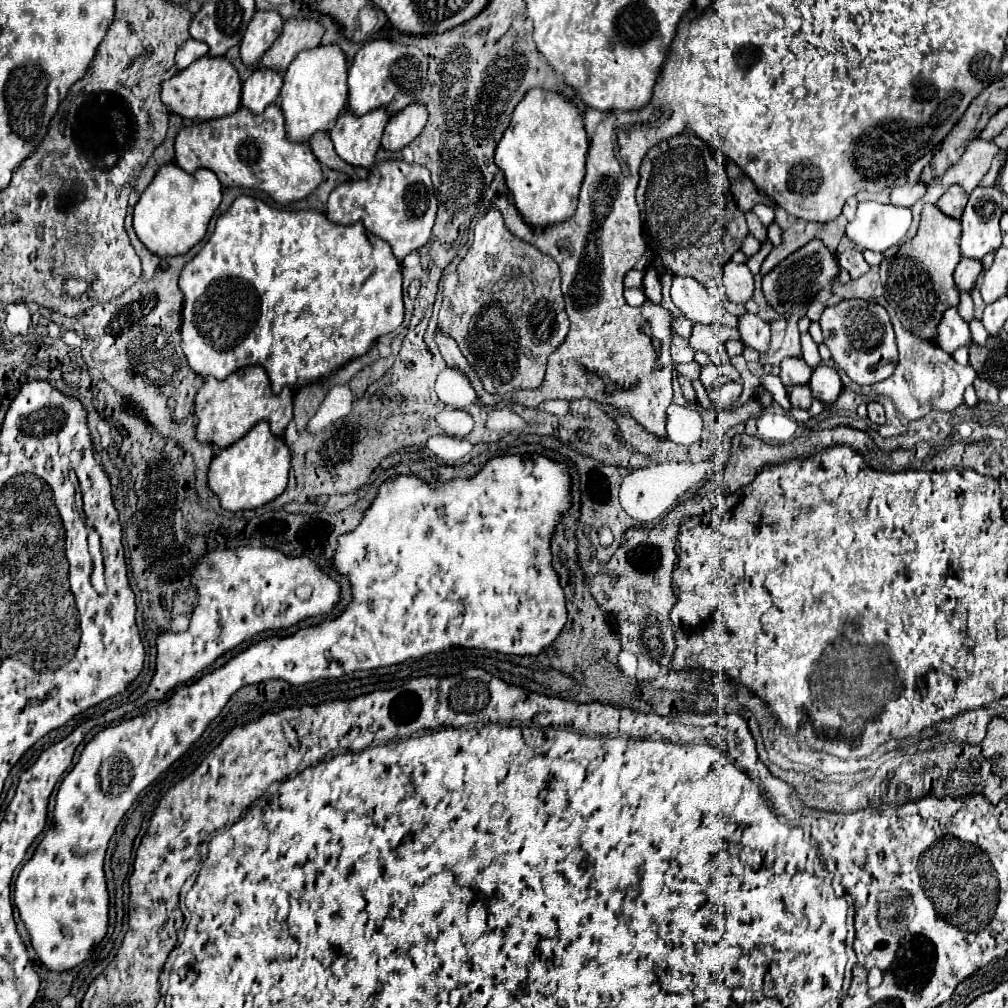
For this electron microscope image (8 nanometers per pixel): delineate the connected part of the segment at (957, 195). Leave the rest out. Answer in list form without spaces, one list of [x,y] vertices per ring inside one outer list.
[[[950,185],[950,187],[948,187],[948,191],[938,199],[936,207],[938,207],[938,209],[942,209],[942,213],[946,213],[948,217],[958,219],[958,217],[960,217],[960,213],[964,211],[966,201],[968,201],[966,191],[964,191],[962,187],[958,187],[958,185]]]

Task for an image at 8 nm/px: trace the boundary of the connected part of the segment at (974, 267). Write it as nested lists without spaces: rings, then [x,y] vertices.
[[[960,259],[956,271],[954,271],[954,283],[956,283],[956,289],[960,293],[964,291],[970,291],[976,283],[976,277],[978,273],[982,271],[982,263],[980,261],[964,261]]]

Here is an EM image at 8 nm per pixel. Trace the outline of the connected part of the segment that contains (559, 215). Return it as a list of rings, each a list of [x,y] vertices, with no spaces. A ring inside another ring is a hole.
[[[532,89],[528,95],[524,95],[524,99],[516,105],[512,121],[496,147],[496,165],[502,169],[506,177],[506,187],[510,191],[512,203],[516,205],[516,209],[528,225],[546,227],[574,215],[578,205],[578,191],[586,173],[586,153],[588,135],[584,129],[584,115],[572,99],[556,91],[540,89]]]

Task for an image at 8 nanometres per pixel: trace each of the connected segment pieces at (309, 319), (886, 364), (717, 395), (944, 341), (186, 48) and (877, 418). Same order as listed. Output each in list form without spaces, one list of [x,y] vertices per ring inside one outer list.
[[[238,197],[226,213],[222,213],[216,221],[216,229],[208,243],[200,249],[200,253],[186,263],[186,267],[180,273],[180,291],[184,293],[184,309],[182,309],[182,351],[188,359],[188,365],[194,373],[200,377],[216,377],[224,379],[230,373],[234,373],[240,367],[246,365],[260,365],[268,371],[272,391],[280,393],[282,387],[300,387],[306,383],[312,383],[318,377],[324,377],[332,373],[334,369],[340,369],[350,359],[356,359],[372,347],[372,343],[394,331],[404,321],[404,303],[402,303],[402,267],[398,259],[394,257],[390,245],[376,235],[368,233],[362,223],[354,225],[336,225],[326,219],[324,213],[318,211],[280,211],[270,205],[266,205],[262,199],[256,197]]]
[[[846,299],[826,307],[818,319],[824,335],[824,345],[830,349],[834,363],[858,385],[874,385],[888,379],[898,365],[896,339],[890,317],[876,301]]]
[[[724,383],[722,387],[718,387],[716,391],[710,393],[712,401],[718,405],[718,407],[728,407],[732,405],[738,397],[742,395],[742,385],[740,383]]]
[[[950,307],[944,311],[942,321],[936,329],[936,345],[946,351],[954,353],[962,345],[970,345],[970,329],[968,323],[964,323],[956,311],[956,307]]]
[[[188,39],[176,53],[176,67],[182,71],[184,67],[188,67],[192,61],[204,57],[206,53],[208,53],[208,45],[204,45],[202,41]]]
[[[870,401],[868,403],[868,419],[874,425],[882,425],[884,423],[884,409],[882,409],[880,403],[876,403],[876,401]]]

